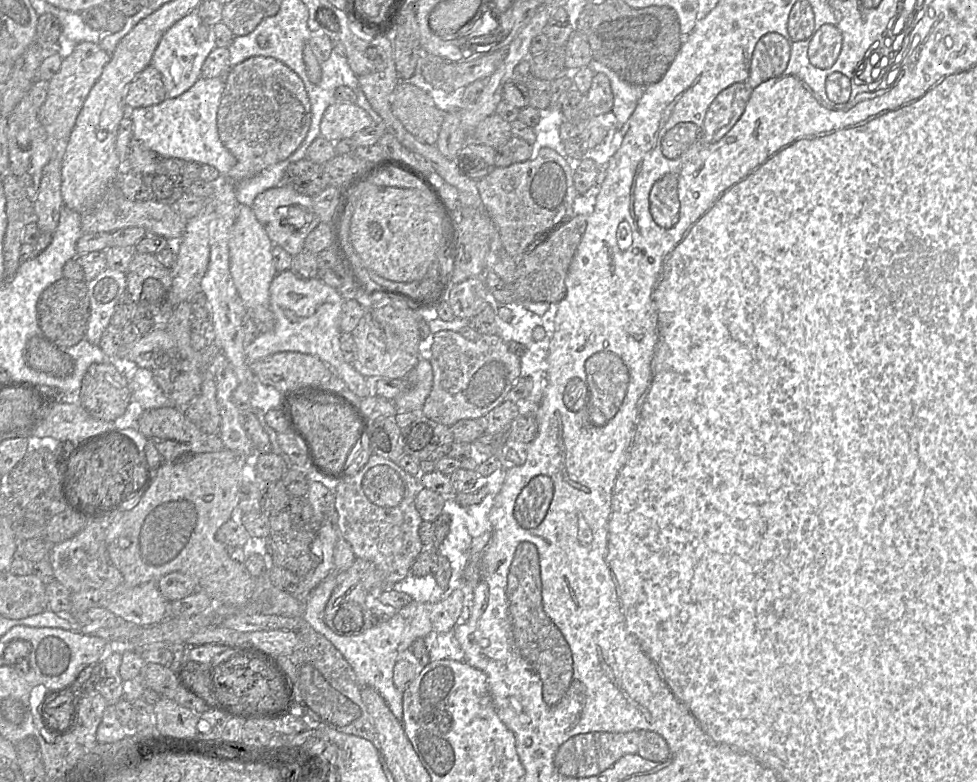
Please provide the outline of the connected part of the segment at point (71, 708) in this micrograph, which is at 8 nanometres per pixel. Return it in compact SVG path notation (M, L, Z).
M71 688L51 694L43 703L42 722L55 732L68 730L79 704L79 694Z

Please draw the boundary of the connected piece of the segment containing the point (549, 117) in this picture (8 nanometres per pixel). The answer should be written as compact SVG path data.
M548 107L540 111L540 121L534 128L536 148L547 147L566 157L564 142L560 138L560 126L565 121L561 108Z

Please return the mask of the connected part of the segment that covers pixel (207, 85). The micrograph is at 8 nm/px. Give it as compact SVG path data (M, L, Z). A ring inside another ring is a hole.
M200 77L193 86L178 97L166 98L160 104L129 110L134 126L134 138L162 158L179 158L215 167L228 176L236 158L223 145L217 129L217 112L225 88L224 77Z

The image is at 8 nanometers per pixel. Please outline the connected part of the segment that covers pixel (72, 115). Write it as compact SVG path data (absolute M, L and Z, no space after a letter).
M81 42L66 45L60 69L49 81L46 101L38 110L41 124L54 141L68 139L91 88L111 57L111 54L97 43Z

